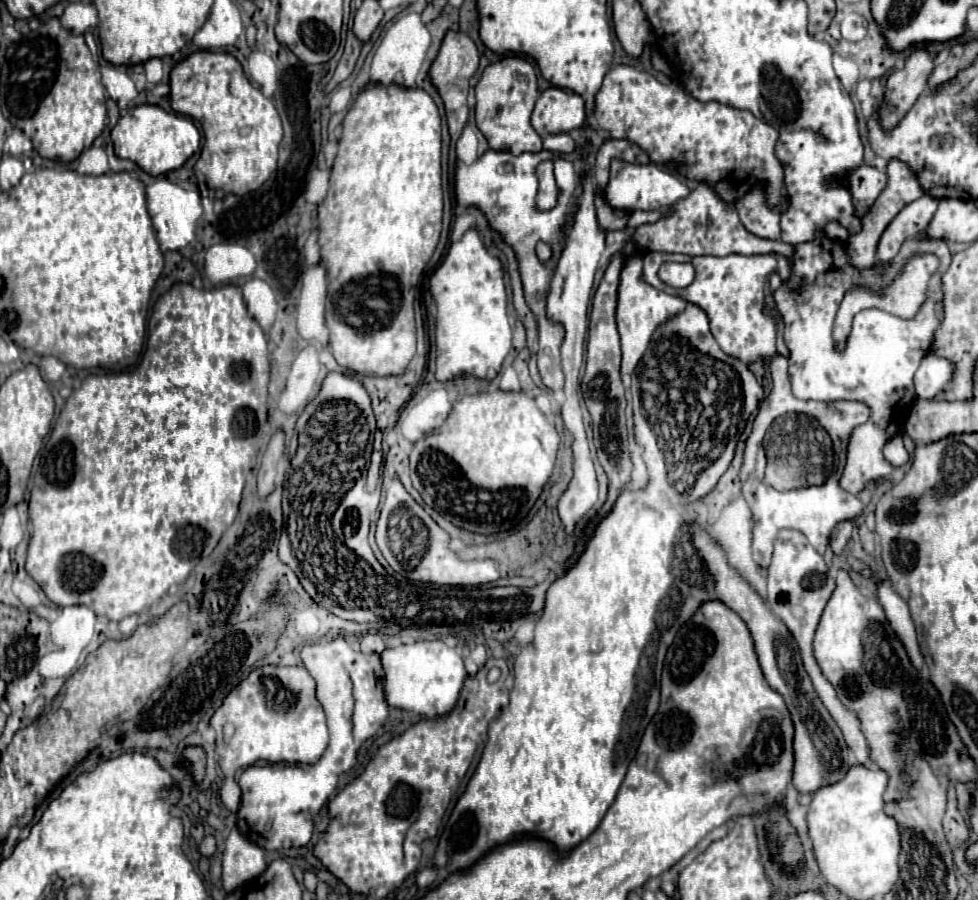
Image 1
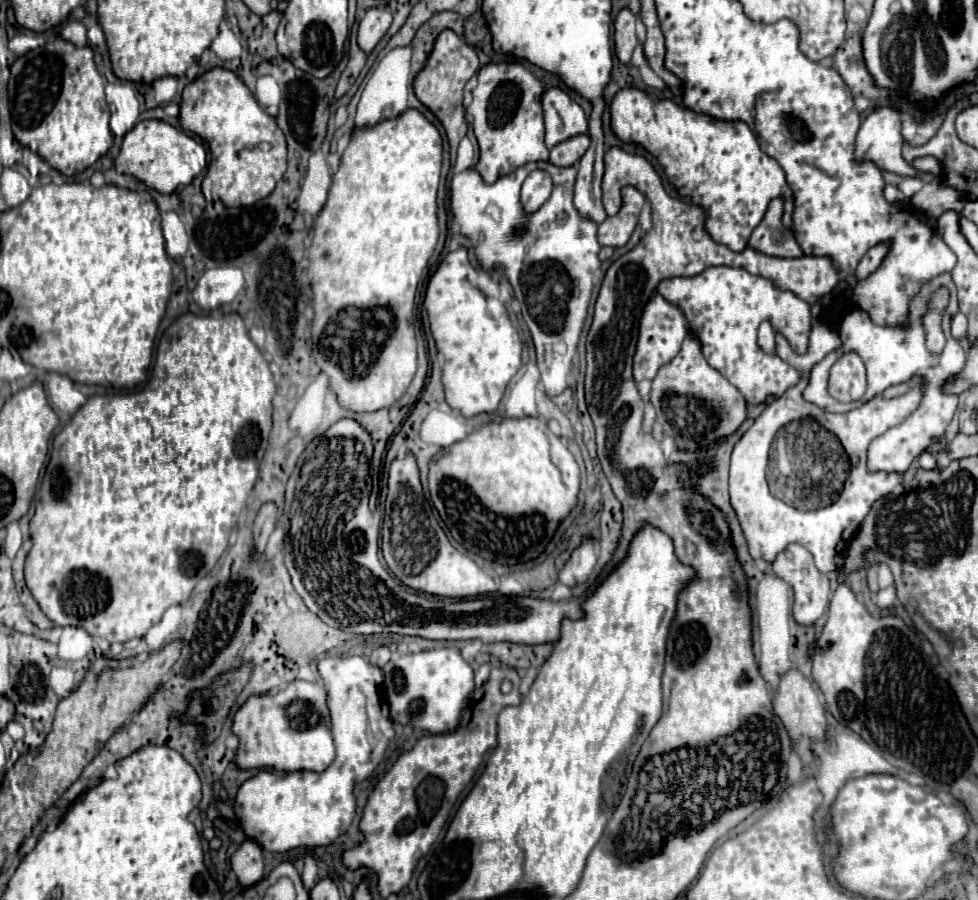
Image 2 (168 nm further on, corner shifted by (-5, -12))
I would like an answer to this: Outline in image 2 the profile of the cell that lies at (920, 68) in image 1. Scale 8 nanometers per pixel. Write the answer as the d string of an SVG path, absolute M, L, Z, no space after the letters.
M884 106L884 108L874 110L862 122L858 138L856 138L856 156L858 158L868 158L876 166L880 166L884 170L890 170L890 172L896 172L898 176L912 176L912 178L918 178L924 184L932 182L936 178L934 174L916 170L912 164L904 162L904 158L902 158L902 144L904 144L904 138L902 138L902 112L898 108L894 108L894 106Z

